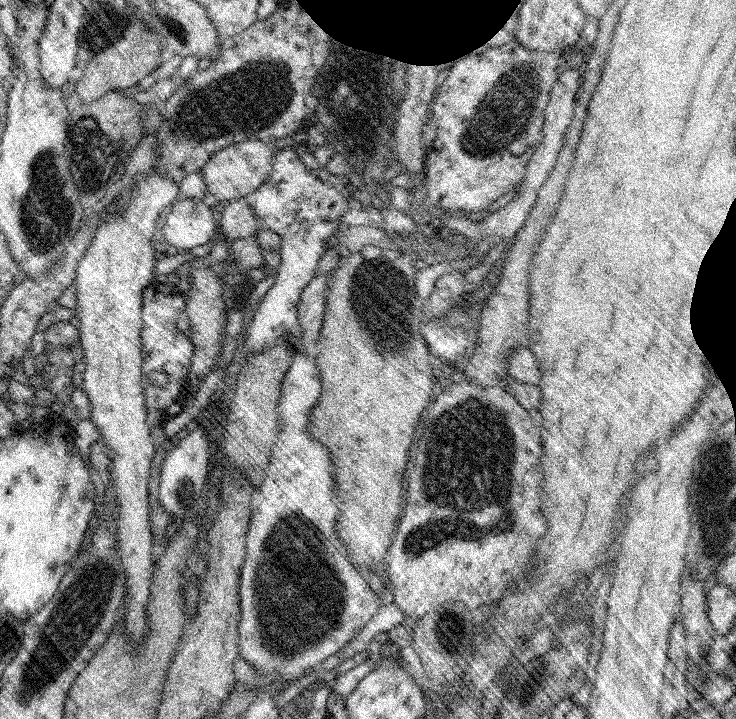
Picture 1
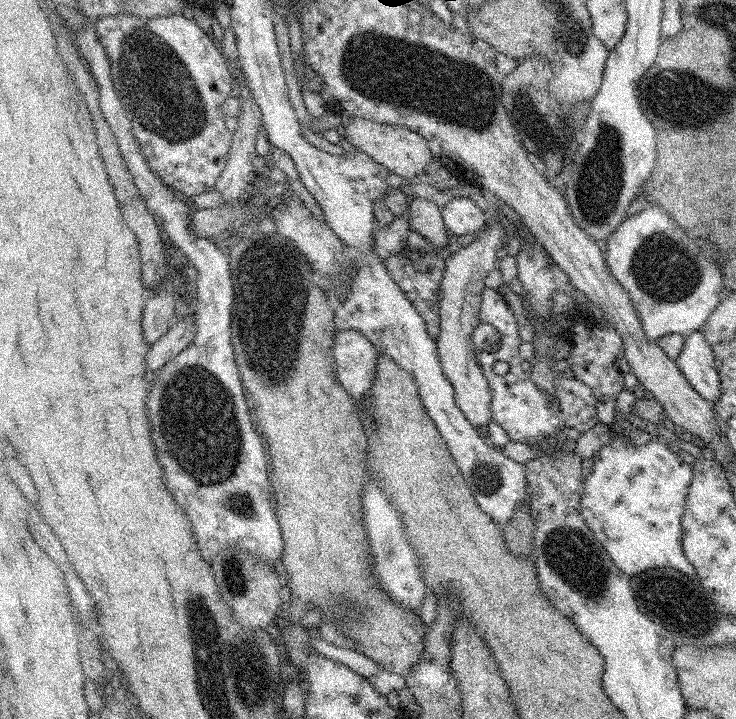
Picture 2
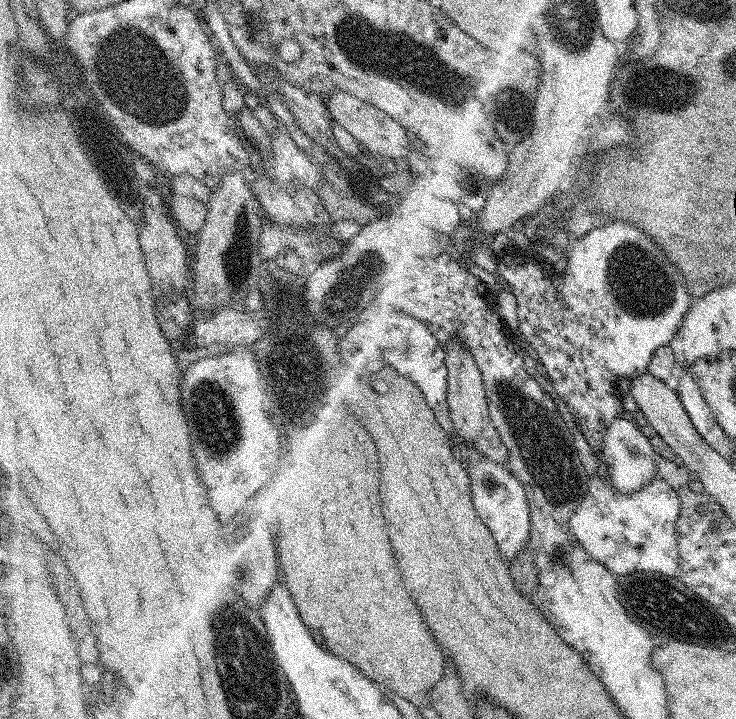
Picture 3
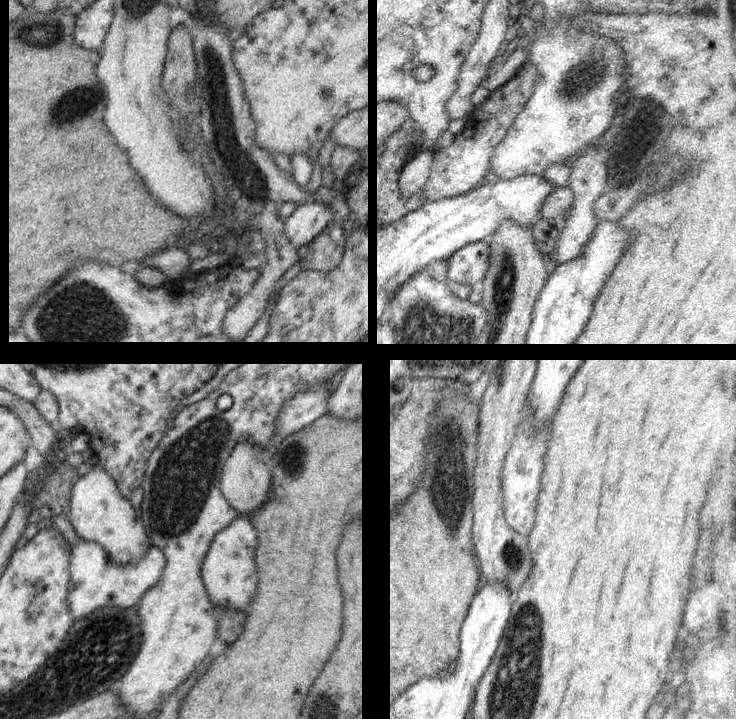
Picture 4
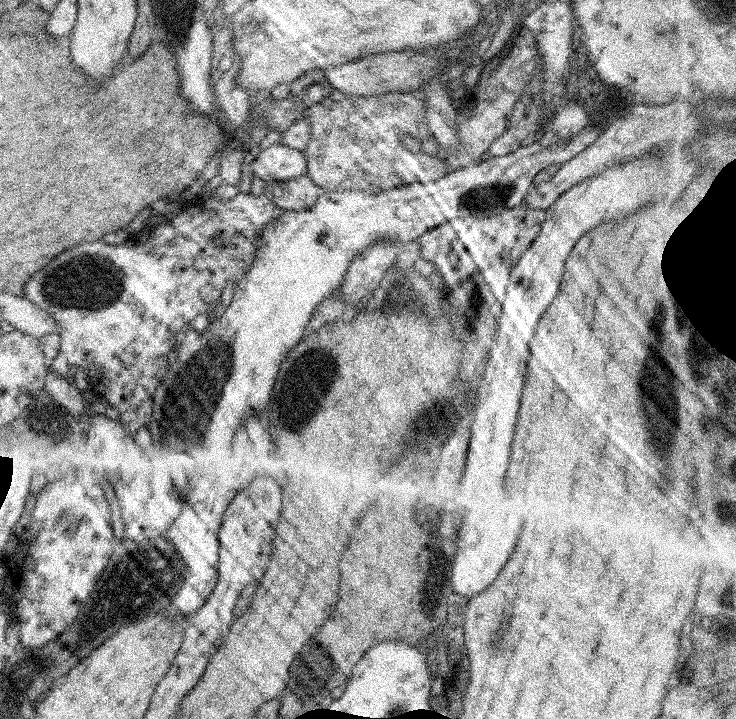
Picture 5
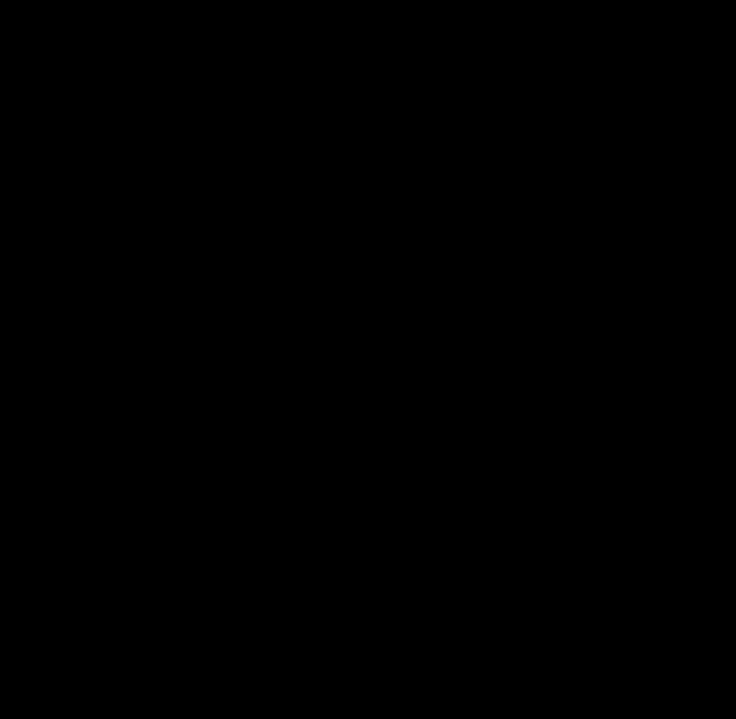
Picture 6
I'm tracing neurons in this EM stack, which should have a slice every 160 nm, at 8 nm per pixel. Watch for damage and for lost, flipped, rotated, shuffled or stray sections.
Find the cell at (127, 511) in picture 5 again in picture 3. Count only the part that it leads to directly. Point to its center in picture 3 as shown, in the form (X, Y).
(628, 462)

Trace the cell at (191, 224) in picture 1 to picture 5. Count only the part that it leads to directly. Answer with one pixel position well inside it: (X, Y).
(282, 163)

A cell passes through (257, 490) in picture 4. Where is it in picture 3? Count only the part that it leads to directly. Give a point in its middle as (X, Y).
(467, 399)

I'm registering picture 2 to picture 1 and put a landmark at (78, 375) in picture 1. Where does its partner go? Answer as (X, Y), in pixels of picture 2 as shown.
(583, 379)

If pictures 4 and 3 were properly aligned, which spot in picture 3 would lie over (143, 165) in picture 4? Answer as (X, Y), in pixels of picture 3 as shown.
(563, 150)

